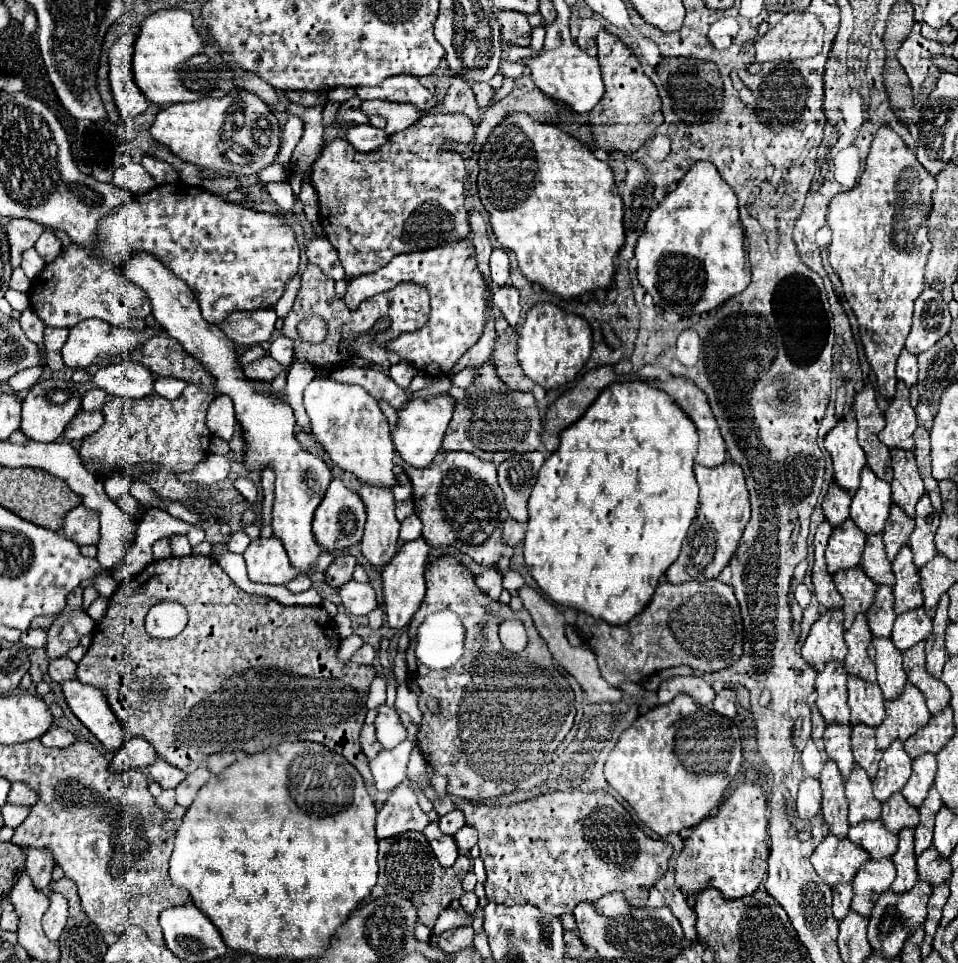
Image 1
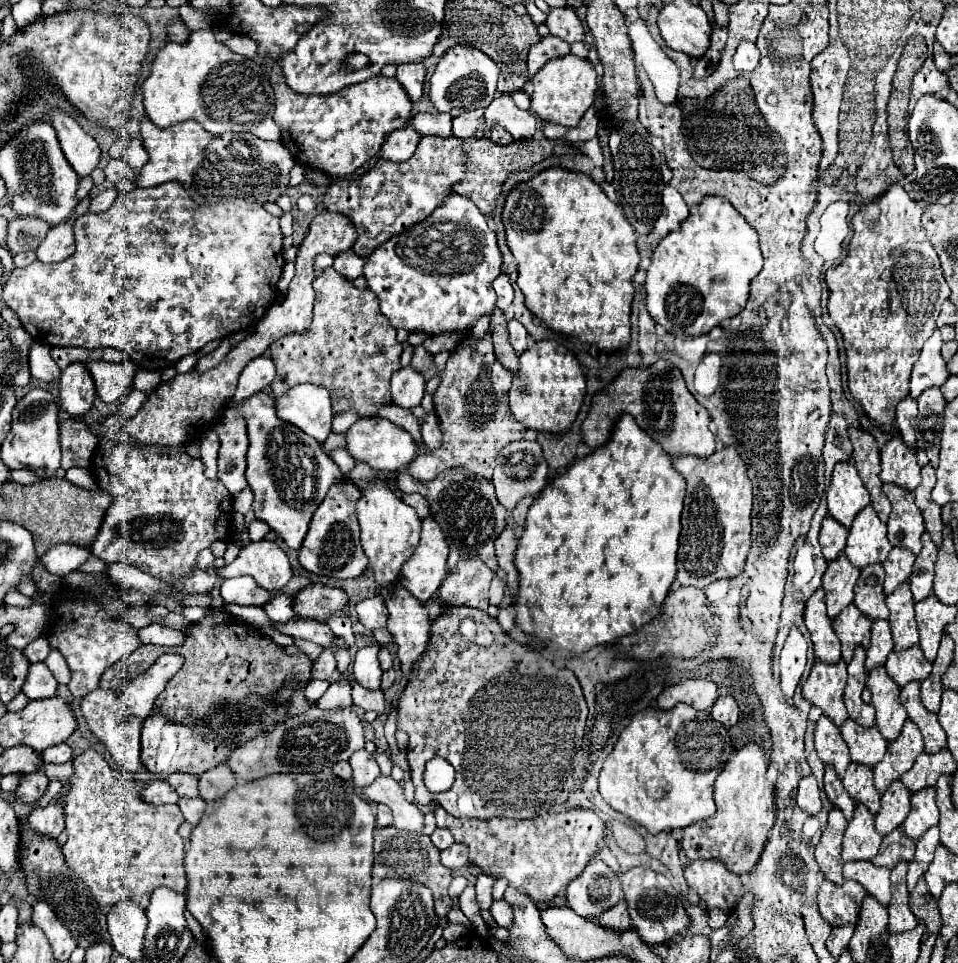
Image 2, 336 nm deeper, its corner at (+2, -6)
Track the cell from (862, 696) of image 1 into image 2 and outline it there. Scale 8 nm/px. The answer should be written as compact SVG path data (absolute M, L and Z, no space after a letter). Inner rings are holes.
M847 718L841 724L841 736L845 738L849 746L851 760L867 764L867 766L875 766L887 750L887 740L881 736L877 726L865 728L865 726L859 726L851 718Z

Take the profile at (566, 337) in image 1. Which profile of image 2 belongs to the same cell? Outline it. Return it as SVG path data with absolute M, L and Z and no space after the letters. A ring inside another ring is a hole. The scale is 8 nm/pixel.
M557 340L535 342L519 356L519 372L513 376L509 390L509 408L513 416L537 432L567 432L585 396L585 376L571 350Z

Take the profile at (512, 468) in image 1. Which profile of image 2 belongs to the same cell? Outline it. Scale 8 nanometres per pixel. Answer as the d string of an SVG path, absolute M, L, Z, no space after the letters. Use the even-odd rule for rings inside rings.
M519 440L519 442L513 442L513 444L505 446L501 450L501 454L497 456L497 468L493 472L491 482L495 486L497 500L507 510L513 510L515 504L523 496L529 496L529 494L535 496L535 494L539 494L543 490L543 486L547 484L547 462L543 458L541 446L537 442L531 442L531 440Z

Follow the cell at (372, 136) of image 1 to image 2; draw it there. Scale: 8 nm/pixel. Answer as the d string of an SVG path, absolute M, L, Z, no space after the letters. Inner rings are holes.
M405 126L405 128L399 128L399 130L393 130L381 144L381 150L379 150L379 158L385 158L385 160L391 160L391 162L403 162L403 160L409 160L417 148L417 142L419 142L419 134L411 128L411 126Z

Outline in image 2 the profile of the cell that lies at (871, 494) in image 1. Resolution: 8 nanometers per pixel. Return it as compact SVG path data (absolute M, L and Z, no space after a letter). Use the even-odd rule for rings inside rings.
M865 506L853 520L849 528L849 538L845 546L845 556L857 566L885 562L891 544L887 540L887 524L879 520L873 506Z

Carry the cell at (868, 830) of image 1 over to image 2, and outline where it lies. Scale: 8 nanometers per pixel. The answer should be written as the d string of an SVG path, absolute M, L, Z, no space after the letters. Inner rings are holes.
M853 860L853 862L845 862L843 876L849 880L857 880L867 890L867 894L875 896L881 904L885 904L885 906L889 904L891 882L889 882L889 870L887 868L879 868L873 862Z

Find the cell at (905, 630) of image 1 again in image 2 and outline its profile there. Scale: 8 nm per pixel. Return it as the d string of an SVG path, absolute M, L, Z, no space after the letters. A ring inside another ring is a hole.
M919 646L907 650L893 650L885 662L887 674L899 684L905 686L911 680L925 680L931 674L931 662L923 656Z

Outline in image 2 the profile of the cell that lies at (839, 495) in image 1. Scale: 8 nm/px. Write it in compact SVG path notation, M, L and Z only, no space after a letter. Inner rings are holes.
M827 516L819 532L819 544L821 544L825 560L837 558L845 548L845 540L847 540L847 528L839 524L837 520L833 520L831 516Z

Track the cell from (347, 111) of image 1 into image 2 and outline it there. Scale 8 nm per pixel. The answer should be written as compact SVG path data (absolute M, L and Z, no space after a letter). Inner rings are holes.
M235 34L225 44L229 46L229 50L233 50L237 54L243 54L245 58L257 58L257 42L253 38L249 38L249 36Z

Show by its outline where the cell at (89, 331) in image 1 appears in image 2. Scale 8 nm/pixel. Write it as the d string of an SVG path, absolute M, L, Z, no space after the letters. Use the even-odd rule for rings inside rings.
M73 362L63 370L59 396L59 406L73 418L81 418L85 412L89 412L95 400L95 382L85 362Z

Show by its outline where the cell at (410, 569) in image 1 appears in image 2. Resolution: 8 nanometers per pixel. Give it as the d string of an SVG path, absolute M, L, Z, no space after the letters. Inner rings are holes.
M429 516L421 522L421 542L401 568L401 584L421 602L433 598L447 574L449 546L437 522Z

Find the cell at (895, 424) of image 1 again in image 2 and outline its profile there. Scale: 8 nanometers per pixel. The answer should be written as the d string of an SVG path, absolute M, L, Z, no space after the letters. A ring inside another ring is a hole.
M895 434L883 448L881 448L881 474L883 482L893 482L901 488L915 490L921 482L919 464L915 460L915 450L905 446L899 434Z

